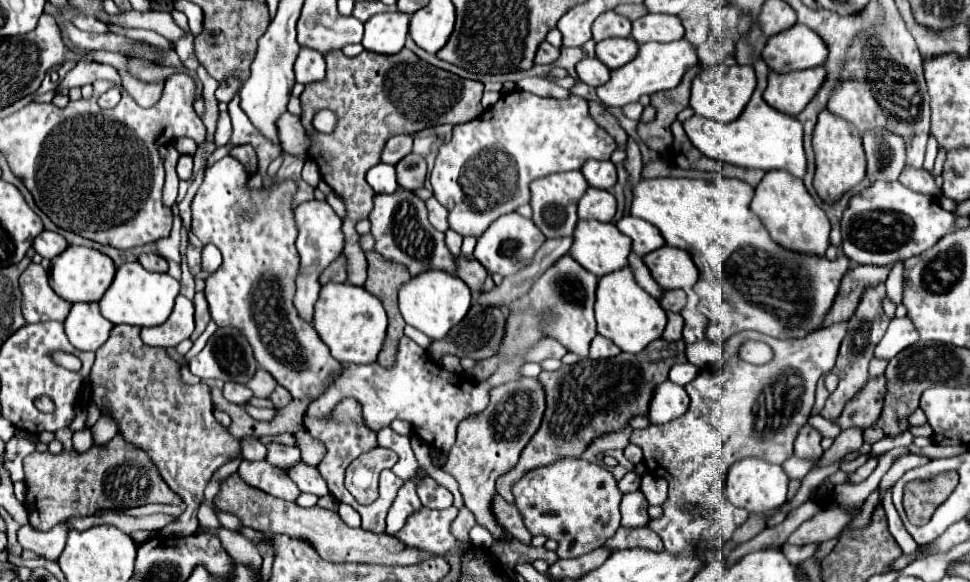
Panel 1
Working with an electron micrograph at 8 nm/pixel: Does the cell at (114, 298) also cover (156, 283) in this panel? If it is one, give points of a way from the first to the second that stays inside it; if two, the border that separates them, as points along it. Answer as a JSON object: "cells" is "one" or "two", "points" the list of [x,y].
{"cells":"one","points":[[123,294]]}

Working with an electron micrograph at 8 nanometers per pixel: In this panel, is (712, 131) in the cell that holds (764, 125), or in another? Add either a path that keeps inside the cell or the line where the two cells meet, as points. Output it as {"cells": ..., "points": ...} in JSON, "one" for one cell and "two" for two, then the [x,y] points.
{"cells":"one","points":[[738,141]]}

